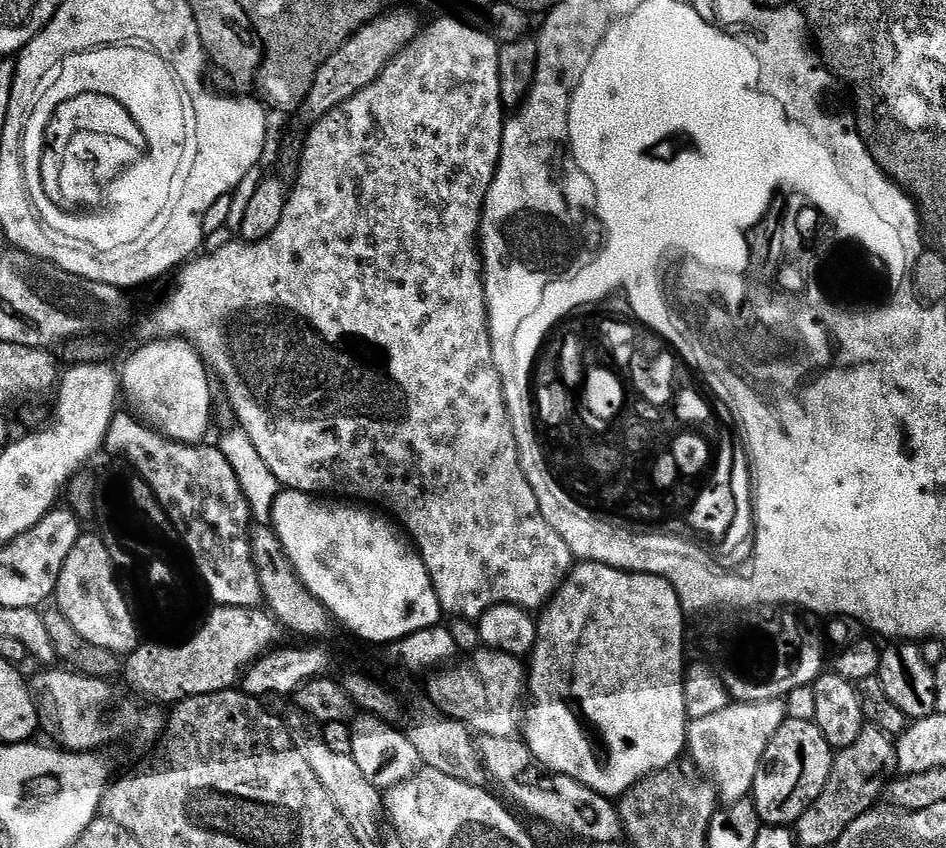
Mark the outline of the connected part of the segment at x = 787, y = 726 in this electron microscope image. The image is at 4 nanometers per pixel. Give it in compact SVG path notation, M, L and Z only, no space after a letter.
M785 719L784 725L774 734L766 754L762 758L756 777L750 782L751 795L754 797L761 821L768 822L771 816L780 816L788 807L801 810L812 804L822 793L826 780L830 776L833 748L822 730L811 719Z

